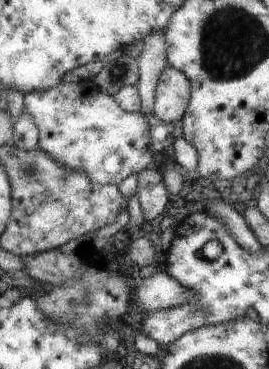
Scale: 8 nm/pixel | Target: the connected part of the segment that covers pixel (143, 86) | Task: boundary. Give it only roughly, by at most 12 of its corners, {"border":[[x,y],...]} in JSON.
{"border":[[163,31],[143,40],[136,88],[141,113],[153,115],[159,76],[168,66]]}

